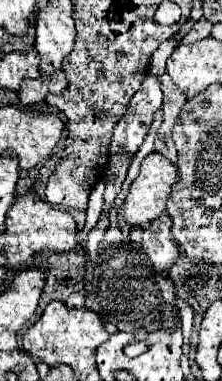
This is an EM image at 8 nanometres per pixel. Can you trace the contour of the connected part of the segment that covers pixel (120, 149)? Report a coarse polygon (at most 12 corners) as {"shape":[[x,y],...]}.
{"shape":[[152,74],[132,96],[112,134],[104,214],[114,208],[130,156],[144,142],[160,108]]}

